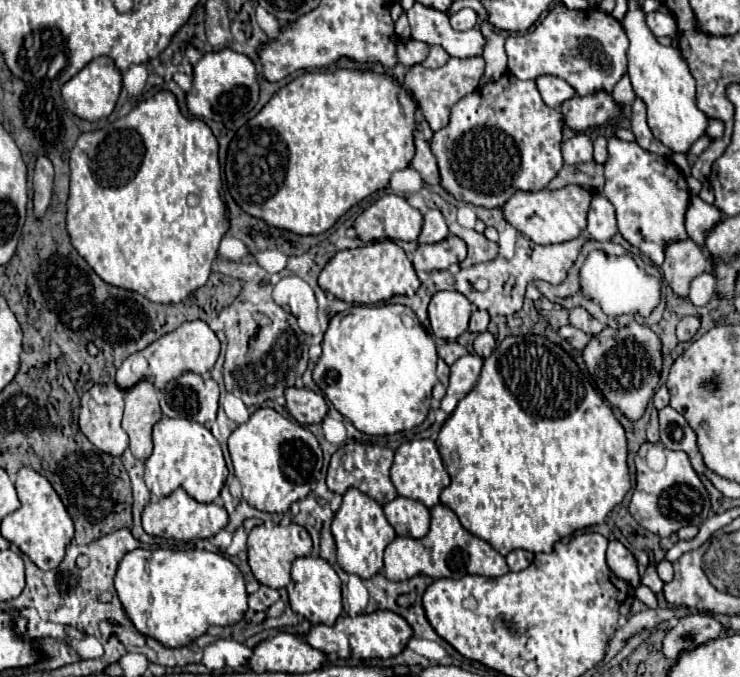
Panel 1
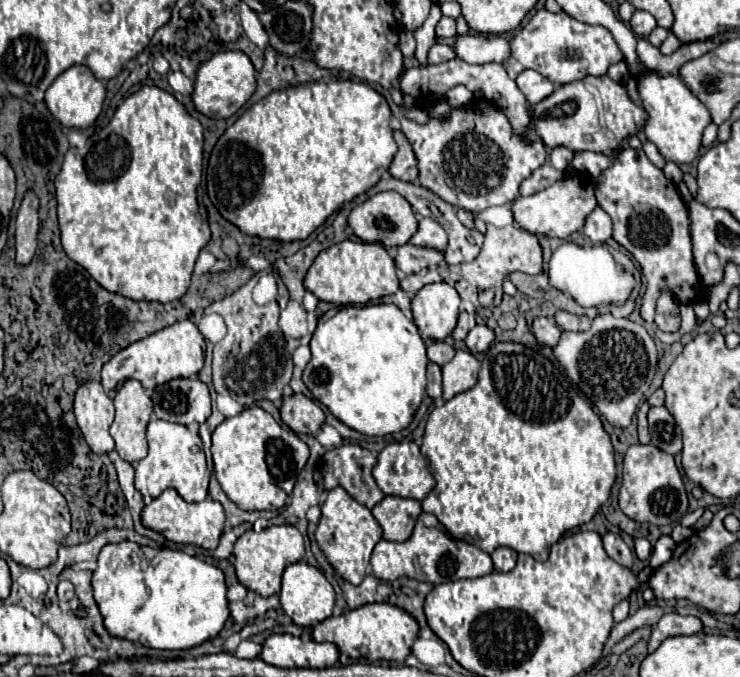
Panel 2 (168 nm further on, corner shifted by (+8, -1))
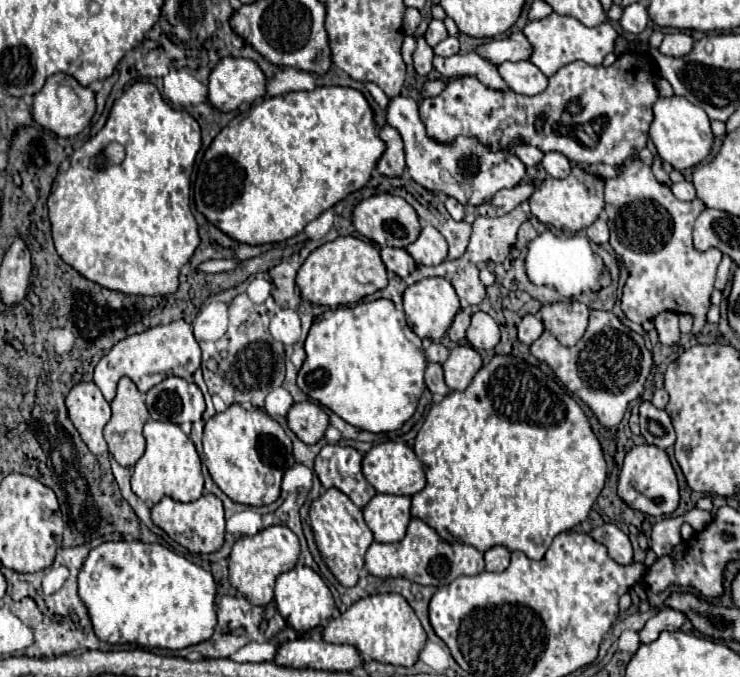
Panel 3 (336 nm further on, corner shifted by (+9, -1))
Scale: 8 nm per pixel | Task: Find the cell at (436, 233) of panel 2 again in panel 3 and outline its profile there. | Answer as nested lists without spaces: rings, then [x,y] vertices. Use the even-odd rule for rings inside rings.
[[[425,226],[419,234],[419,238],[407,246],[407,252],[419,262],[419,264],[429,264],[429,266],[437,266],[447,258],[447,242],[443,238],[443,234],[433,228],[433,226]]]

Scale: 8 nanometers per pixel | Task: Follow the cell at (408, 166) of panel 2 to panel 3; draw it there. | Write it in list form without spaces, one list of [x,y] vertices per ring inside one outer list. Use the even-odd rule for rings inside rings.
[[[383,126],[379,132],[379,138],[387,144],[385,154],[381,156],[377,170],[383,176],[389,178],[399,178],[405,170],[405,160],[403,160],[403,140],[399,140],[399,132],[395,132],[395,128],[391,126]]]

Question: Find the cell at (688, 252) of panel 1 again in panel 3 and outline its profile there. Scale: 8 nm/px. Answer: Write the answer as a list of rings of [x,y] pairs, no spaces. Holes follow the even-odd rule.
[[[661,312],[655,318],[655,328],[659,334],[659,340],[663,344],[677,344],[679,342],[679,314],[675,312]]]

